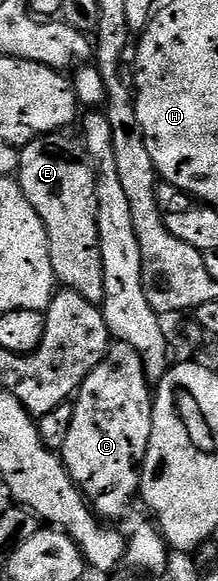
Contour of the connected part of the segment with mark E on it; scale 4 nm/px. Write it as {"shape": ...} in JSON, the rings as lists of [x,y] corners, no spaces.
{"shape":[[[68,133],[41,135],[20,148],[20,170],[18,182],[26,201],[34,205],[50,245],[50,265],[56,274],[56,282],[61,288],[86,297],[86,301],[103,304],[106,297],[106,277],[102,277],[102,253],[98,245],[98,193],[96,192],[96,174],[91,162],[82,154],[82,147],[68,136]]]}

